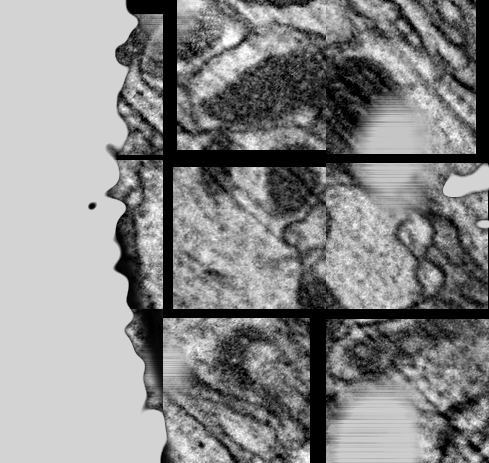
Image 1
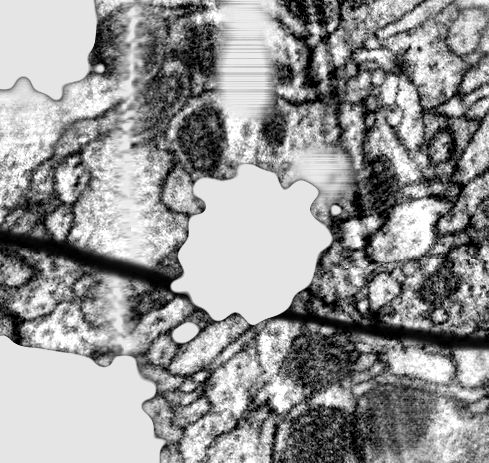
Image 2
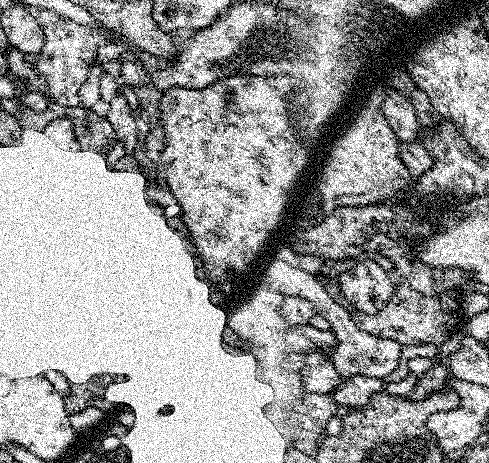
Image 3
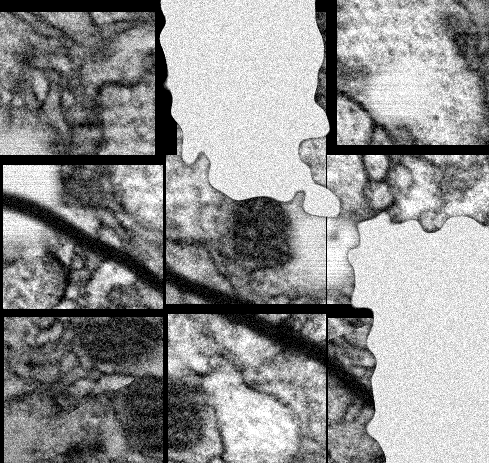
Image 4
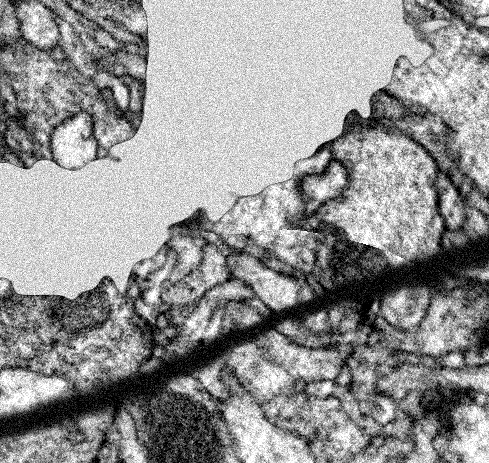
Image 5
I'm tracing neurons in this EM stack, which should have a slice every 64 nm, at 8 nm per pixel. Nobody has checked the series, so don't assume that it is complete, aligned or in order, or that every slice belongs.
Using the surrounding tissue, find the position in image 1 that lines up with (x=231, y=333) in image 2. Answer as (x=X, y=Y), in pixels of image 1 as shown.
(x=210, y=411)

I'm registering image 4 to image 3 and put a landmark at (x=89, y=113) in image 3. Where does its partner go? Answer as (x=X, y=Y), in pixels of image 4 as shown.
(x=21, y=111)

